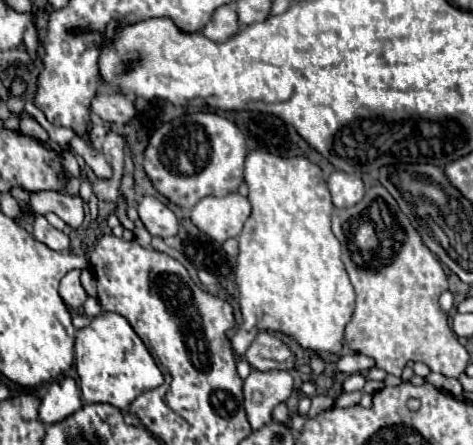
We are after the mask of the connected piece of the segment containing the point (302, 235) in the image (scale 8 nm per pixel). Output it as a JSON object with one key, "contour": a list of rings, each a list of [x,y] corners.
{"contour":[[[254,150],[254,152],[250,152],[246,156],[246,172],[244,172],[244,176],[246,176],[246,184],[248,184],[248,190],[250,190],[248,192],[248,200],[252,204],[252,214],[246,220],[244,230],[242,230],[240,238],[238,238],[240,254],[238,254],[238,266],[236,266],[236,284],[238,284],[238,290],[240,290],[238,302],[240,302],[240,312],[242,312],[242,324],[236,328],[236,336],[232,338],[234,354],[244,354],[258,330],[282,332],[282,334],[294,338],[296,344],[300,344],[300,348],[308,348],[312,352],[338,354],[342,350],[342,344],[344,344],[344,328],[350,322],[352,312],[354,312],[354,288],[350,286],[348,274],[346,274],[346,270],[342,266],[342,260],[340,260],[340,242],[334,238],[334,234],[330,230],[330,214],[334,210],[334,204],[330,200],[330,192],[328,192],[326,180],[322,178],[322,170],[316,164],[312,164],[310,160],[302,158],[302,156],[298,156],[298,158],[280,158],[280,156],[274,156],[274,154],[268,154],[268,152]]]}

